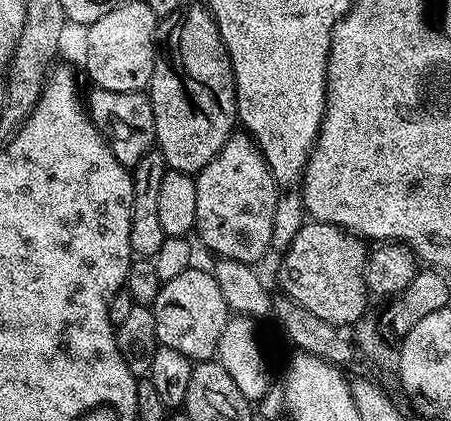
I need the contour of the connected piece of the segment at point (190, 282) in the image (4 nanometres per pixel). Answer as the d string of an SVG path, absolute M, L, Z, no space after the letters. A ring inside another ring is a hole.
M191 268L180 272L176 280L161 283L152 303L159 346L184 352L191 362L209 362L218 353L221 334L228 321L228 309L220 286L209 269Z

